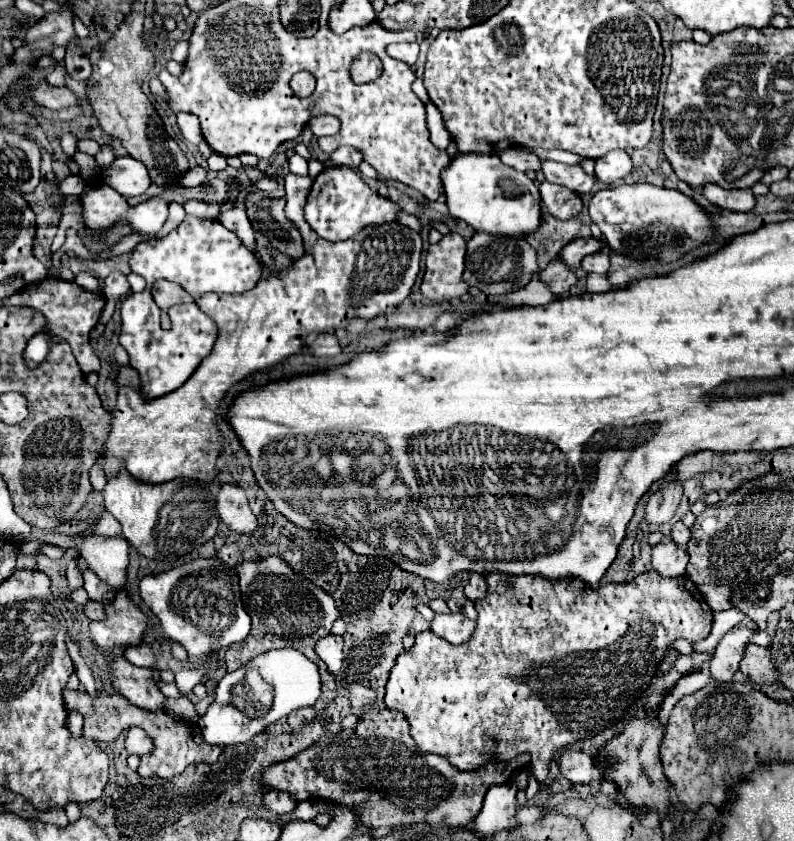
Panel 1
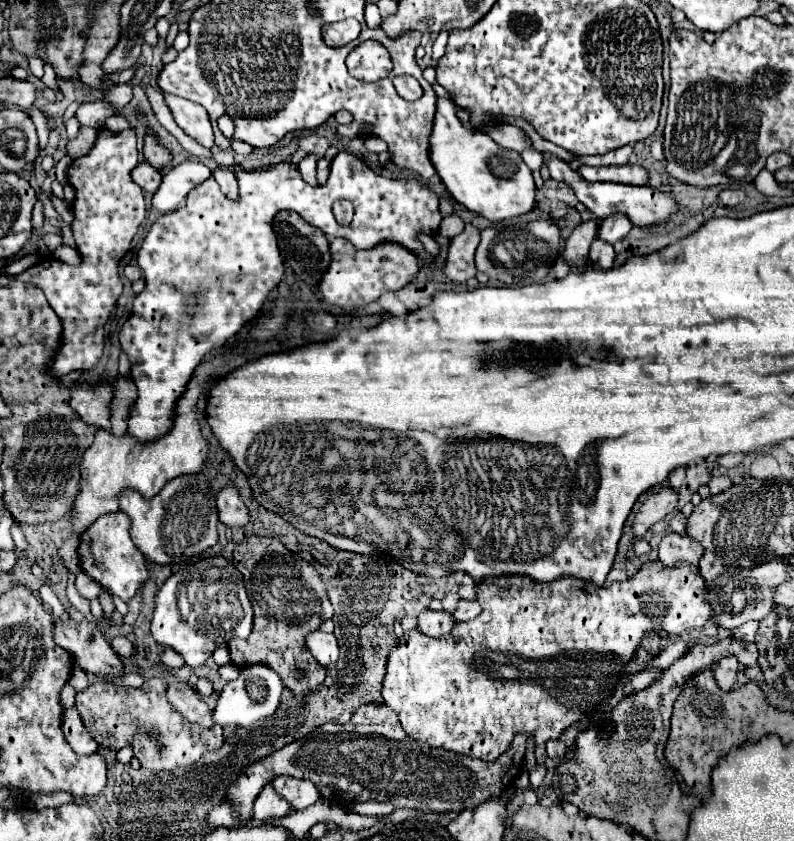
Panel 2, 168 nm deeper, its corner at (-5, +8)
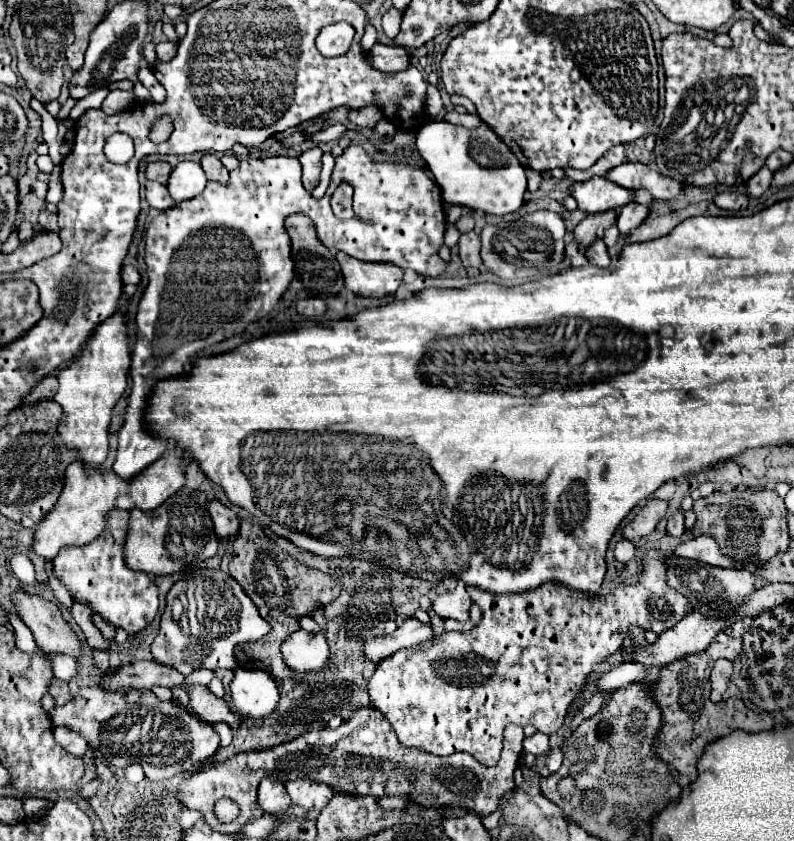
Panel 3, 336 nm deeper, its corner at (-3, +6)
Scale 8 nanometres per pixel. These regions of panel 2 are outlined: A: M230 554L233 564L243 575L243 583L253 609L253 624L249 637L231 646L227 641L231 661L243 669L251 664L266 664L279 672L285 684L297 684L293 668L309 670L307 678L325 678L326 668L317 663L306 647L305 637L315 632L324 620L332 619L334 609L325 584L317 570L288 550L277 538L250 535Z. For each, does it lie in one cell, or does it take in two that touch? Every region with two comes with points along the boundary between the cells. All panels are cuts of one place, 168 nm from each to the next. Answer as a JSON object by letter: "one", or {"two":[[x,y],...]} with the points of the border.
{"A":"one"}

